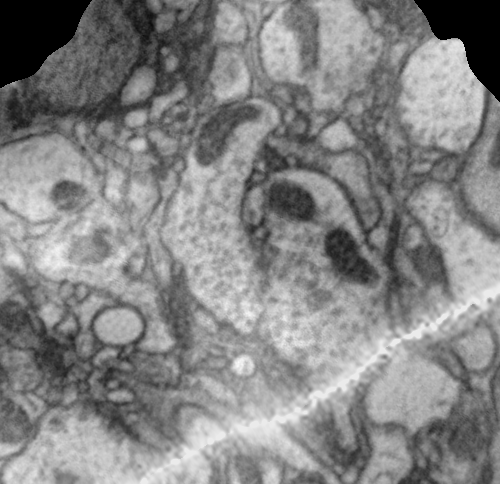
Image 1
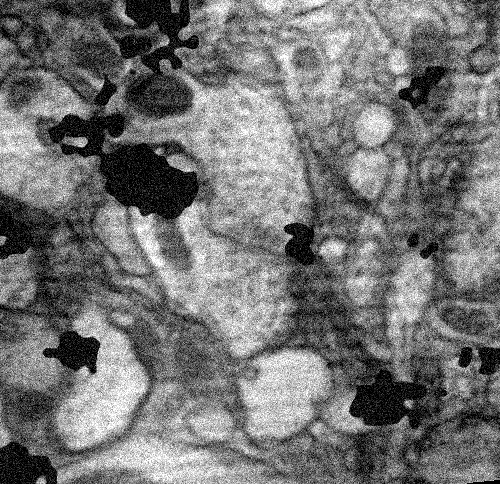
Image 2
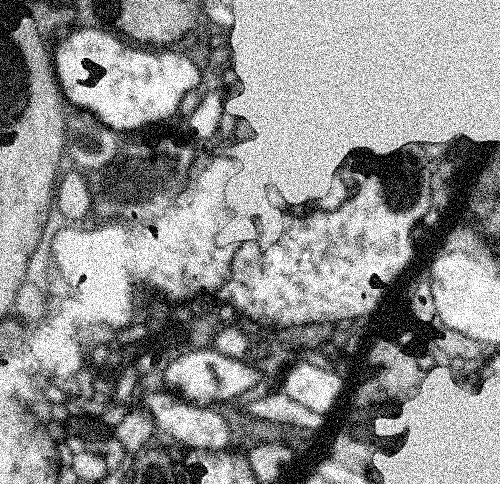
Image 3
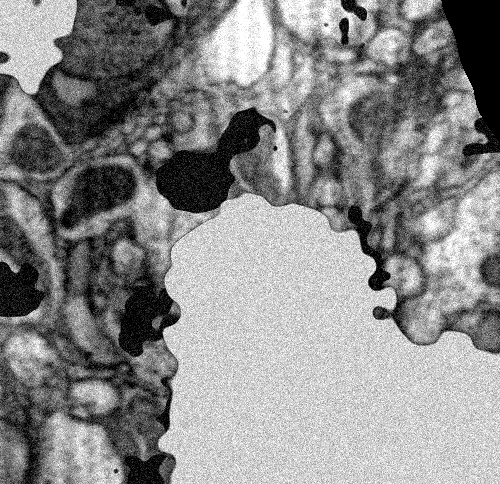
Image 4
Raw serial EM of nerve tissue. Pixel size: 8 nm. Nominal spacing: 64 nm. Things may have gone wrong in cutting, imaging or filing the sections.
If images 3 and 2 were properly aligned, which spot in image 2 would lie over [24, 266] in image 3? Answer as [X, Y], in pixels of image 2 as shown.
[288, 474]

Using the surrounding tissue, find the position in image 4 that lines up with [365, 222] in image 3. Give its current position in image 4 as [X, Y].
[153, 216]

